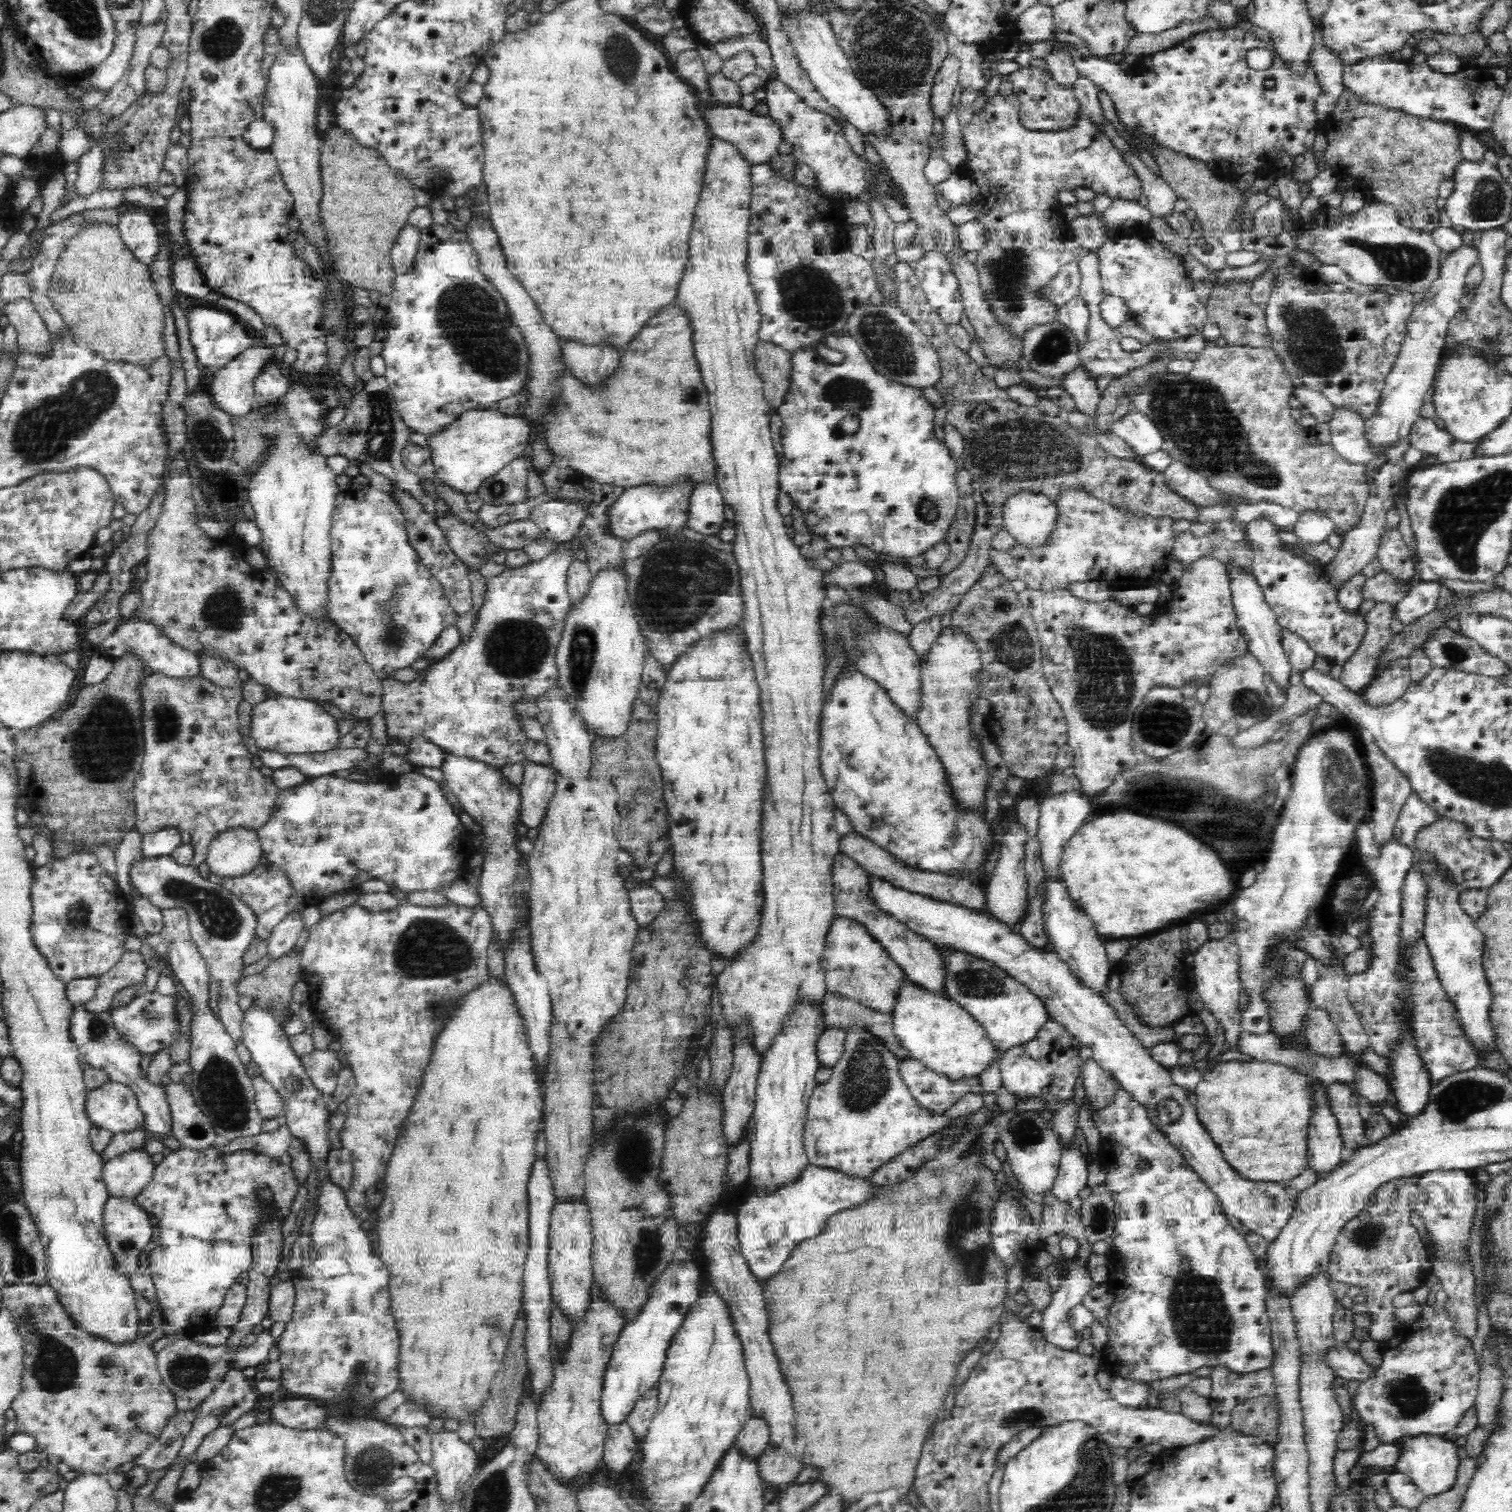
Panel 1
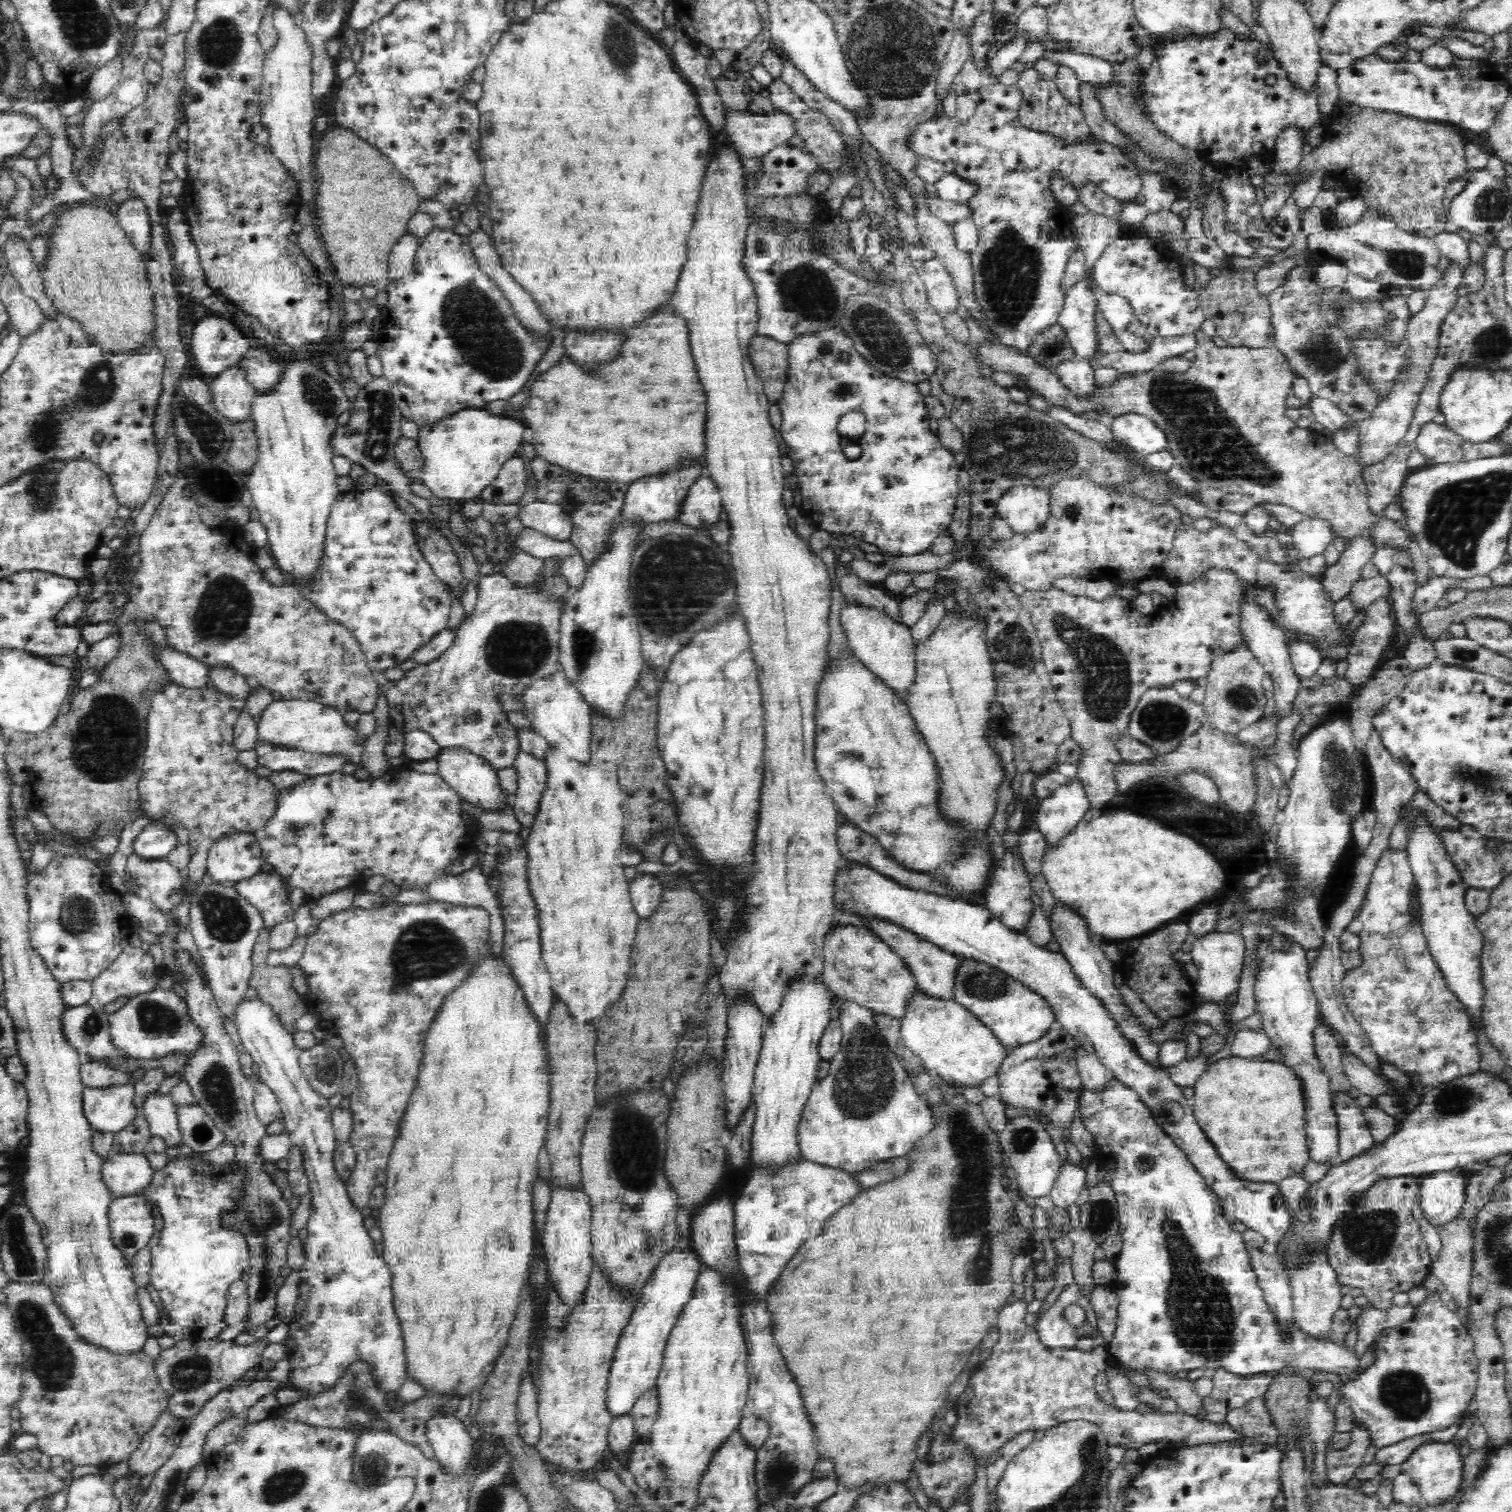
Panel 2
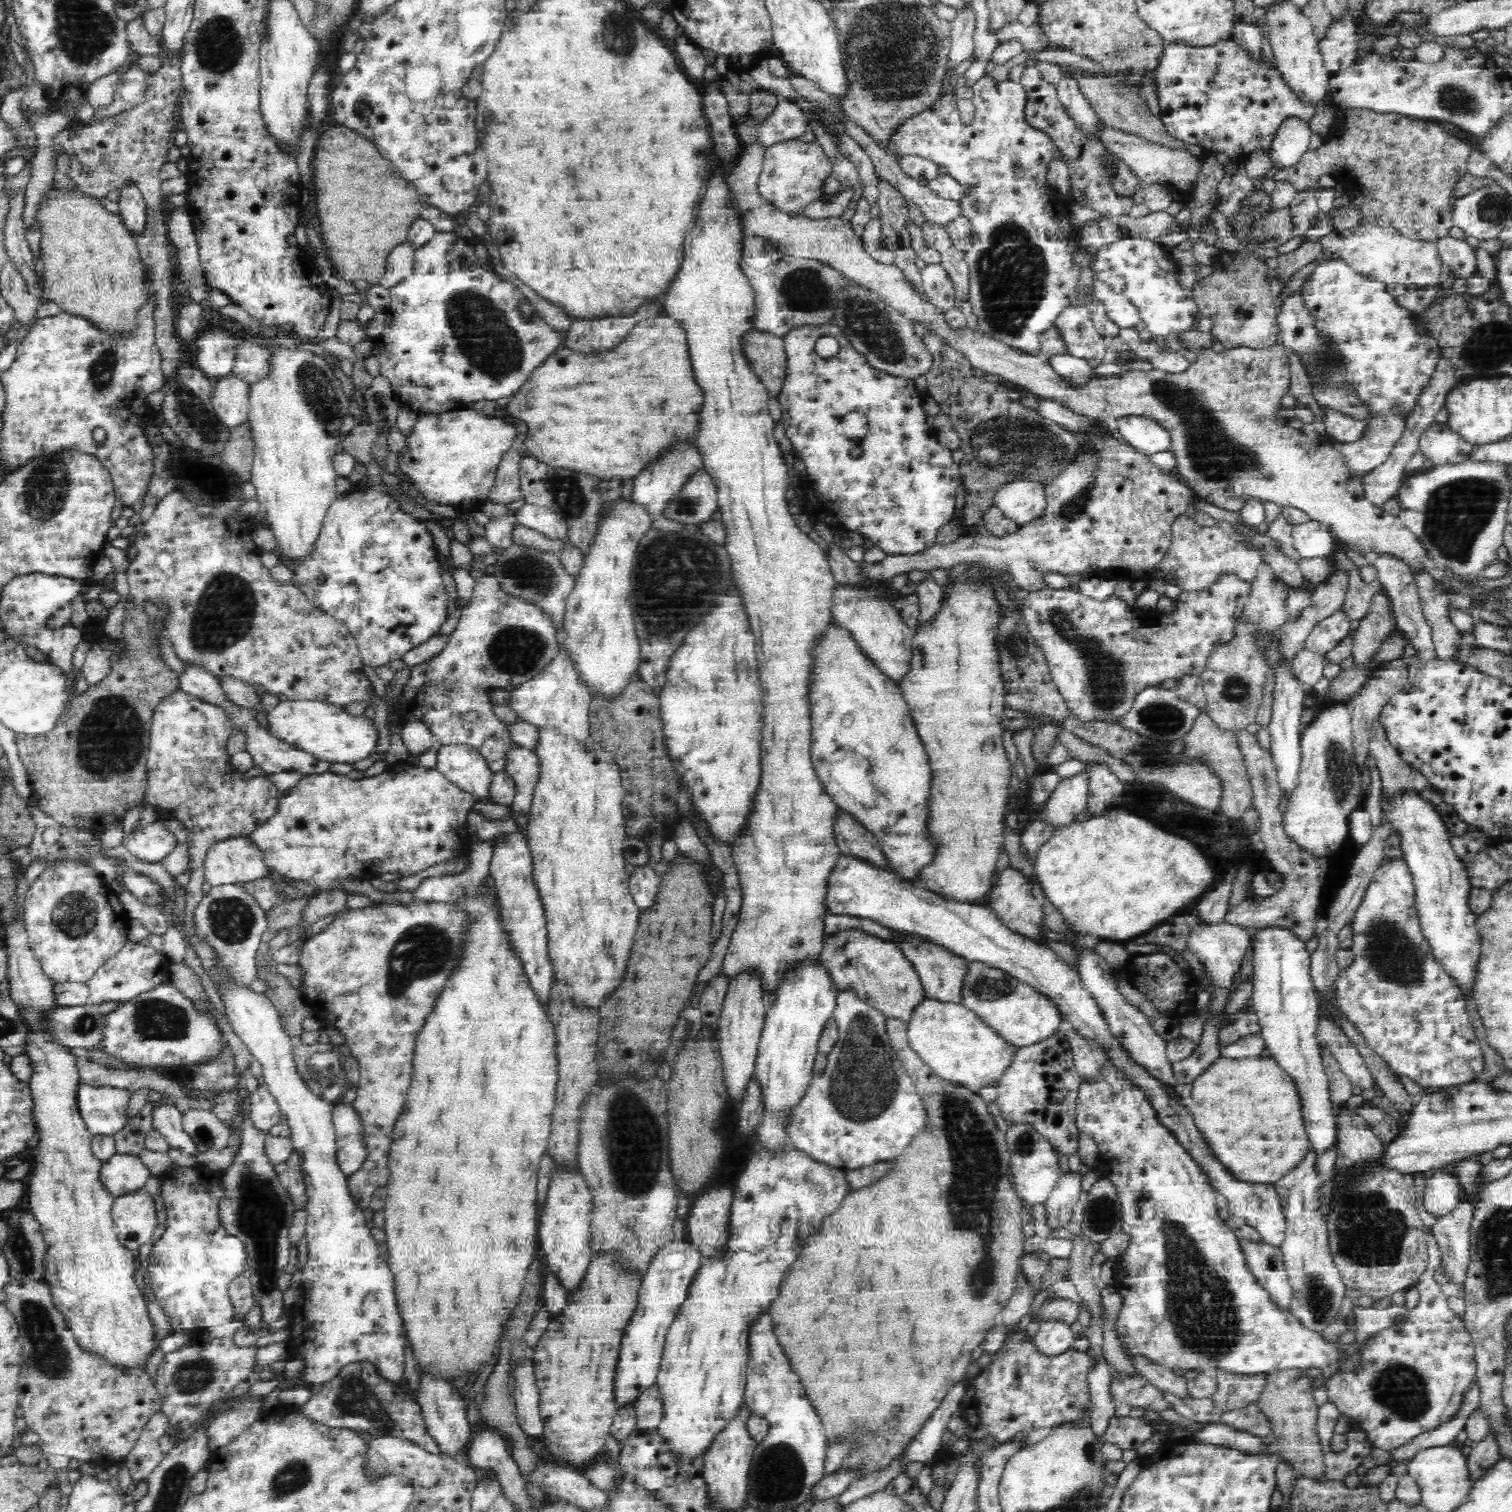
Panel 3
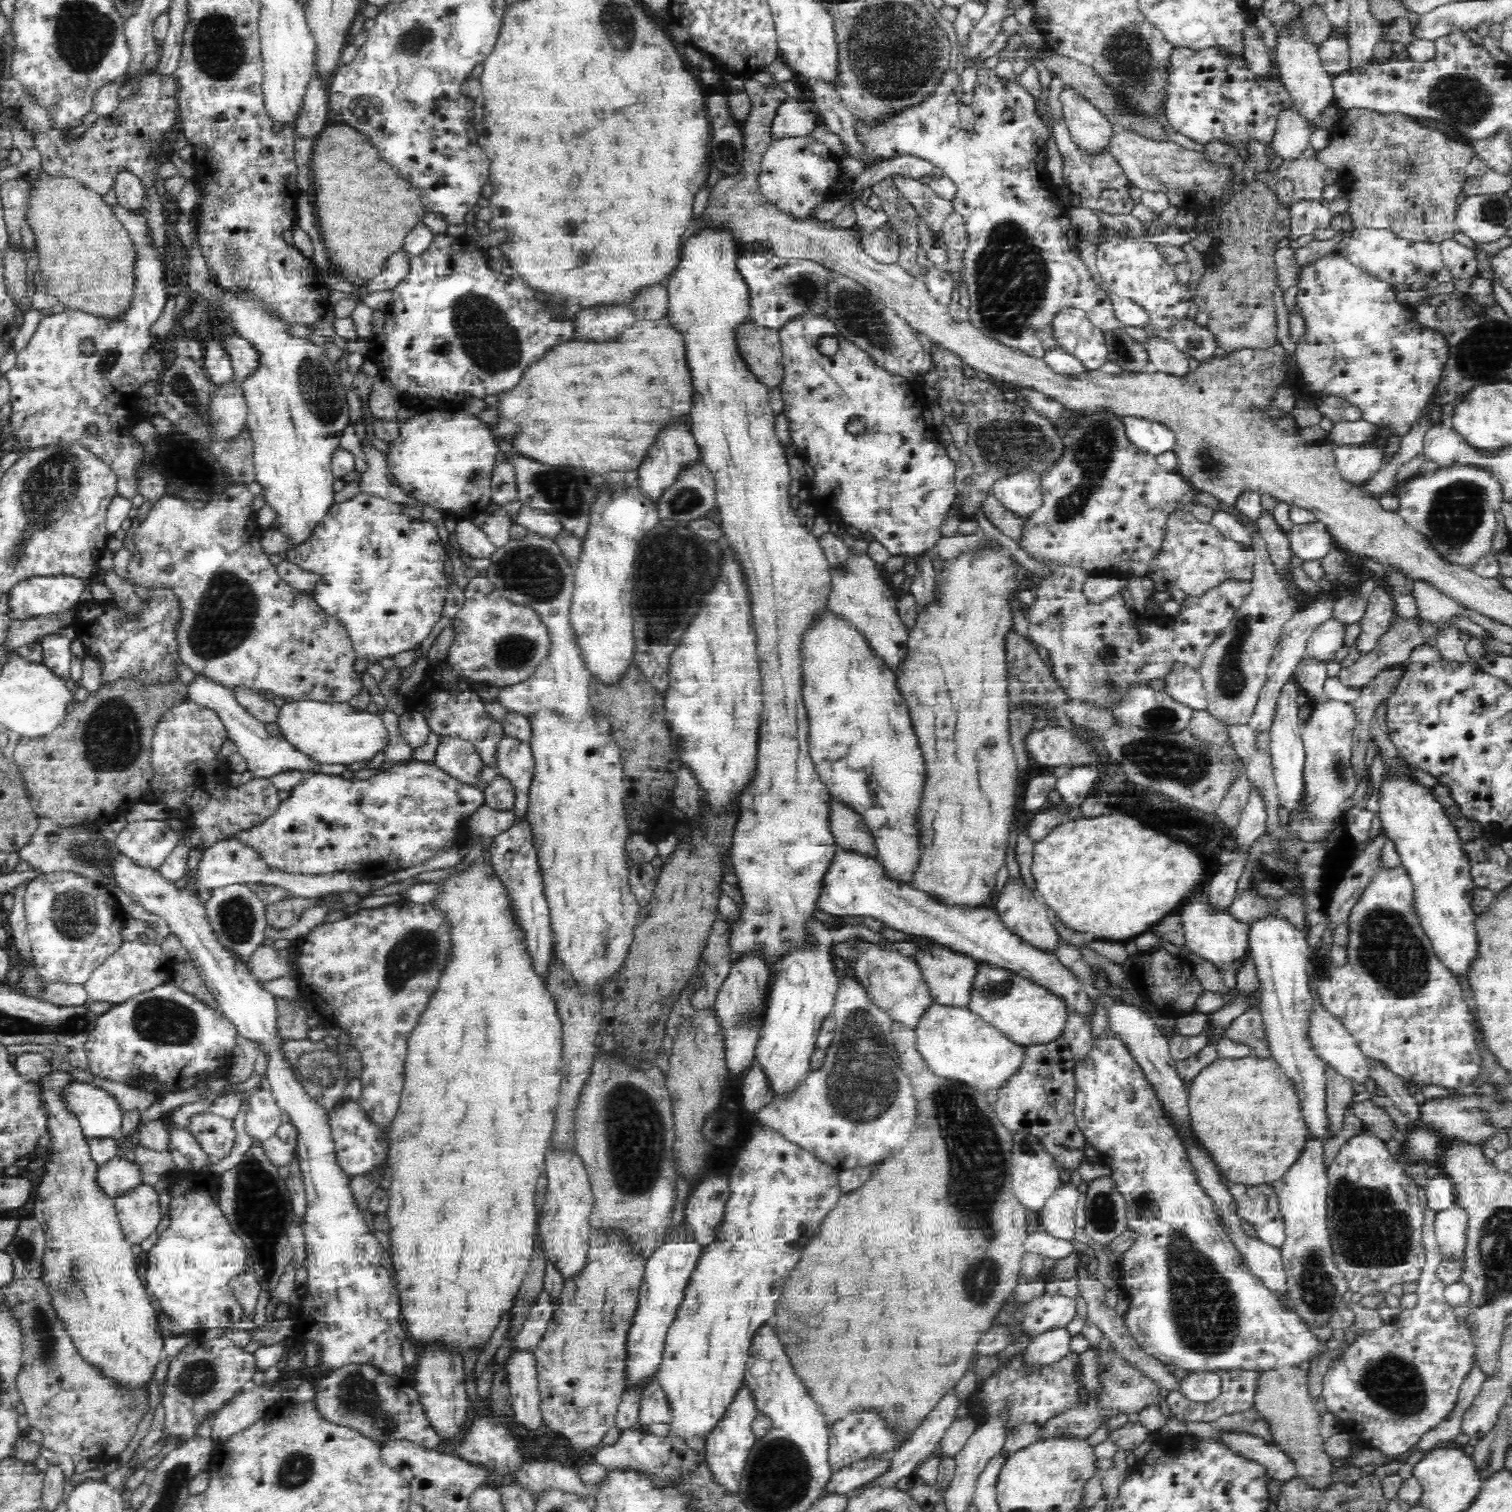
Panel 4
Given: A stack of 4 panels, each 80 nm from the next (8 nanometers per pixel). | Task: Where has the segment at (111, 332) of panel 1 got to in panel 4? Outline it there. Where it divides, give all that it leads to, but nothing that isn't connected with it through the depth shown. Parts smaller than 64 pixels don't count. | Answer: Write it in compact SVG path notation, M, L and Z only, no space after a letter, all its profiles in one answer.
M42 172L36 180L29 183L24 218L34 234L46 294L56 296L59 304L65 308L82 309L104 317L119 317L125 311L133 293L135 250L128 231L100 193L90 189L76 177L52 176Z

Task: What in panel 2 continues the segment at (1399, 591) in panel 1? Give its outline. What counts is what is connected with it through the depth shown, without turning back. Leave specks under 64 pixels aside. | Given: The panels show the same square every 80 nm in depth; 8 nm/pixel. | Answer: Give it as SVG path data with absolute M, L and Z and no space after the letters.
M1379 574L1369 579L1358 579L1352 583L1349 599L1354 607L1355 613L1360 614L1366 610L1377 598L1389 598L1389 584L1386 578Z

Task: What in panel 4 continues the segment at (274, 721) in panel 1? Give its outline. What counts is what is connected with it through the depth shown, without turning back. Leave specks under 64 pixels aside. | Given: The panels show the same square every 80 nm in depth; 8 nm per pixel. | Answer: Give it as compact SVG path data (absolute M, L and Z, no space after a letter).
M287 701L280 707L276 724L286 741L320 765L369 762L376 754L386 753L390 746L390 735L379 713L357 709L344 701Z

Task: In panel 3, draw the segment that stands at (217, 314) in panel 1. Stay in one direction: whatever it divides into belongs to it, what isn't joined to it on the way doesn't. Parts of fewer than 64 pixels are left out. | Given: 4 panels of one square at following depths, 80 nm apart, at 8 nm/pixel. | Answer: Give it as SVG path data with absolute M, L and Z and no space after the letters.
M211 325L199 332L196 340L197 368L212 382L226 379L234 368L236 339L223 327Z

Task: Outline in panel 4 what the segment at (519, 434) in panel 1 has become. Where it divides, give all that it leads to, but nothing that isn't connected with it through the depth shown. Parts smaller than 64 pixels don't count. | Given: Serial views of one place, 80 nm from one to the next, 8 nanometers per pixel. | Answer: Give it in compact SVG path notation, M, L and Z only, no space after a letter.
M433 409L428 412L419 412L419 415L414 416L414 418L410 418L410 420L406 420L406 422L402 422L402 424L398 425L398 433L389 441L386 441L388 451L382 453L385 457L385 463L387 464L388 474L394 478L394 482L396 482L396 487L400 488L400 491L407 495L410 498L414 498L414 500L418 500L418 502L424 502L424 504L428 506L432 506L432 508L436 508L436 510L440 510L442 513L447 514L448 516L464 519L465 517L470 518L475 521L475 517L478 514L485 513L486 508L490 506L491 502L491 474L495 464L497 463L496 453L498 450L498 441L496 441L496 437L494 437L494 429L488 425L484 424L481 420L472 414L467 413L466 411L459 409L453 411L444 411L442 409Z

